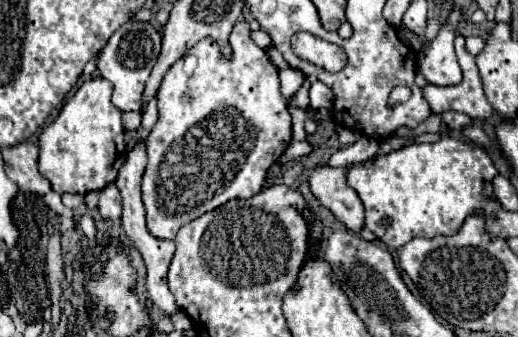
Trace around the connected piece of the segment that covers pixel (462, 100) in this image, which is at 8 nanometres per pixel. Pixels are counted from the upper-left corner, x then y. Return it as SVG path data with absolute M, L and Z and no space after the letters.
M456 36L456 54L462 70L462 82L446 88L426 86L424 96L434 114L456 110L468 114L470 118L486 120L492 114L492 106L484 96L476 60L470 52L466 52L462 36Z

